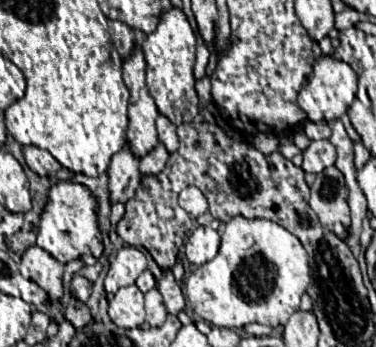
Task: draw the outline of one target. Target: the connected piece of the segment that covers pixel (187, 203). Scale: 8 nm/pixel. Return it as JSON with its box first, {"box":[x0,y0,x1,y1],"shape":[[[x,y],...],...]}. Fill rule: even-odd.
{"box":[182,187,208,219],"shape":[[[188,187],[186,191],[184,191],[184,195],[192,195],[192,197],[184,197],[184,201],[182,201],[182,205],[184,205],[184,209],[196,219],[200,213],[204,213],[204,211],[208,211],[208,203],[206,203],[206,197],[204,195],[200,195],[200,193],[194,193],[194,191],[198,191],[198,189],[194,189],[194,187]]]}

